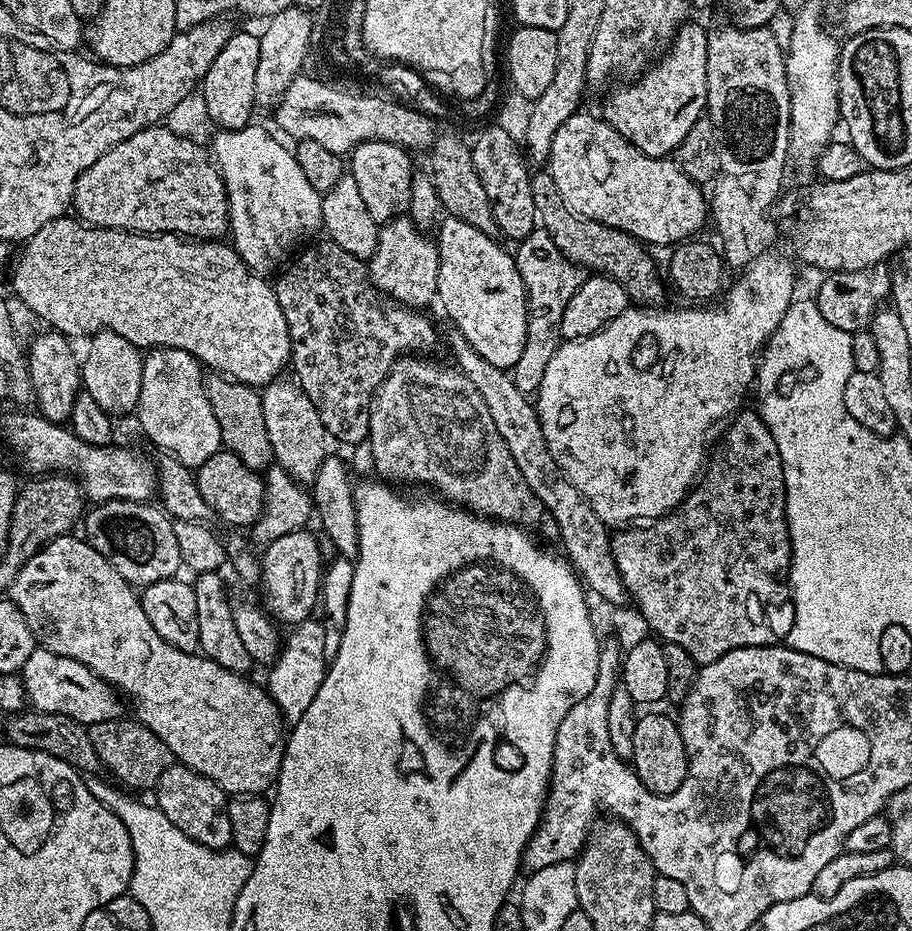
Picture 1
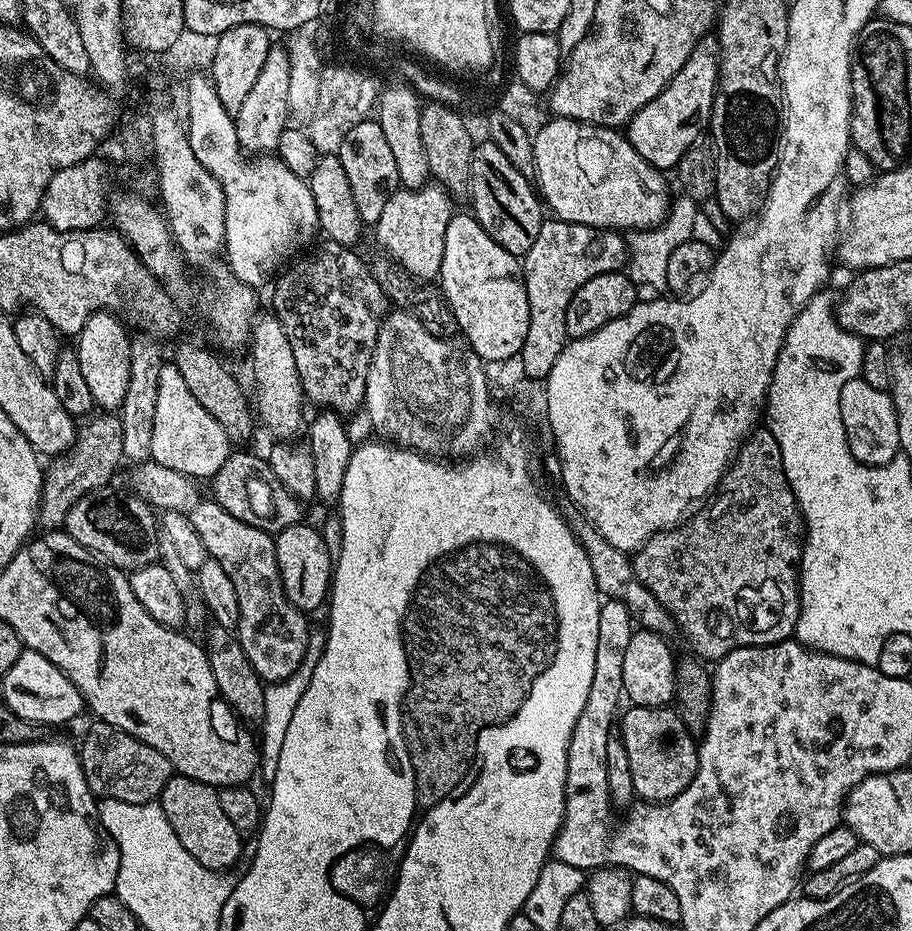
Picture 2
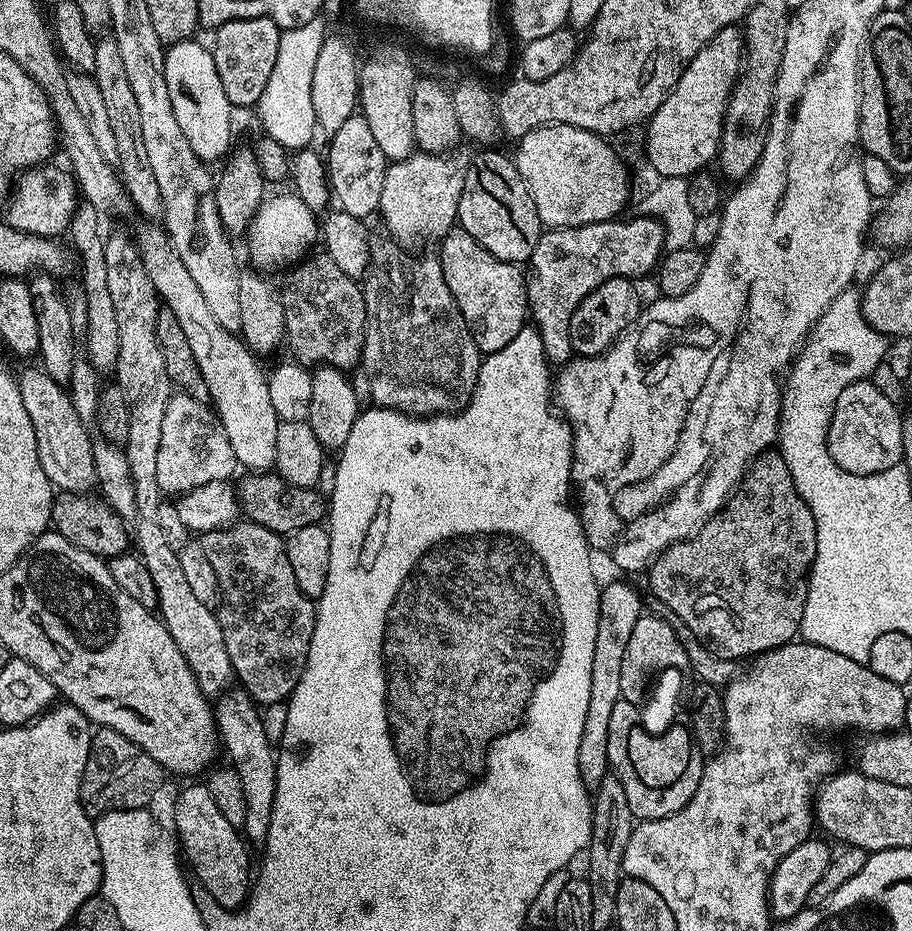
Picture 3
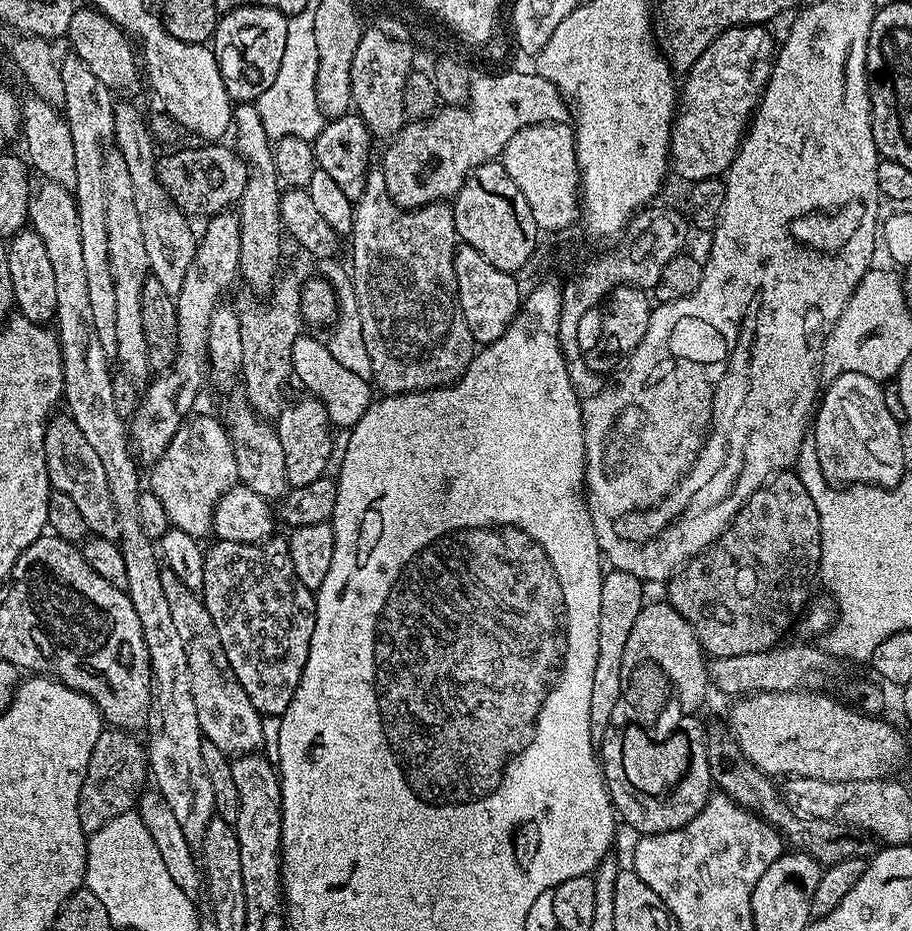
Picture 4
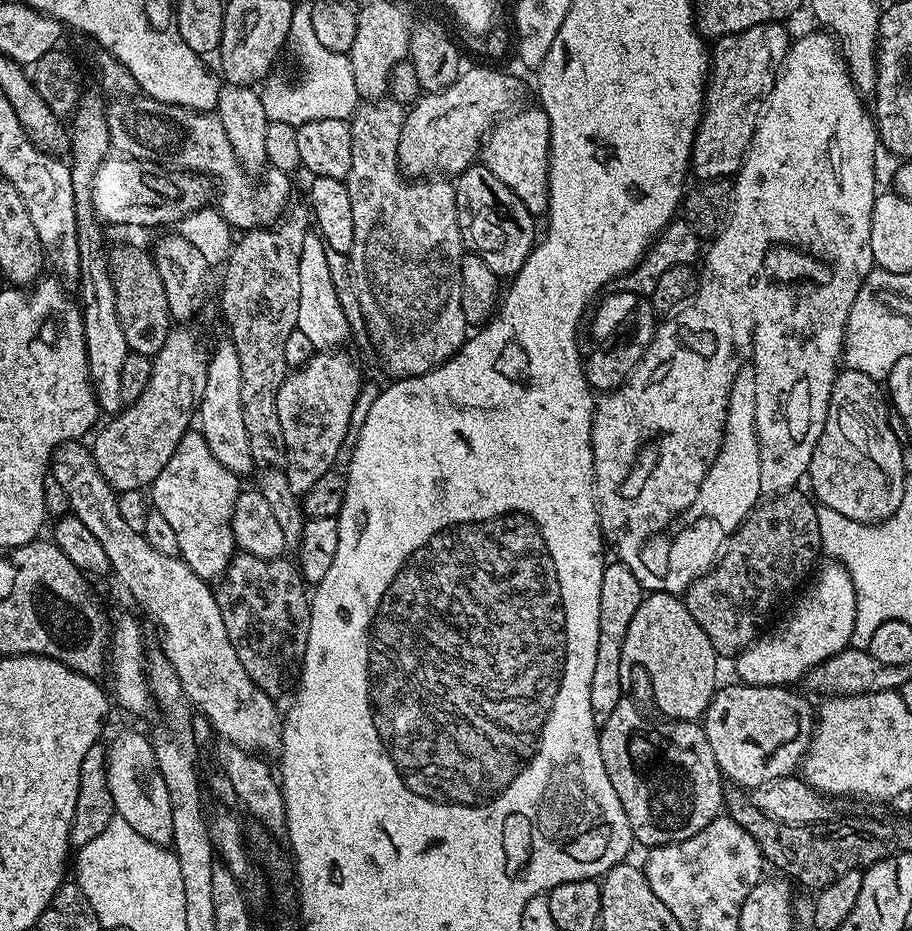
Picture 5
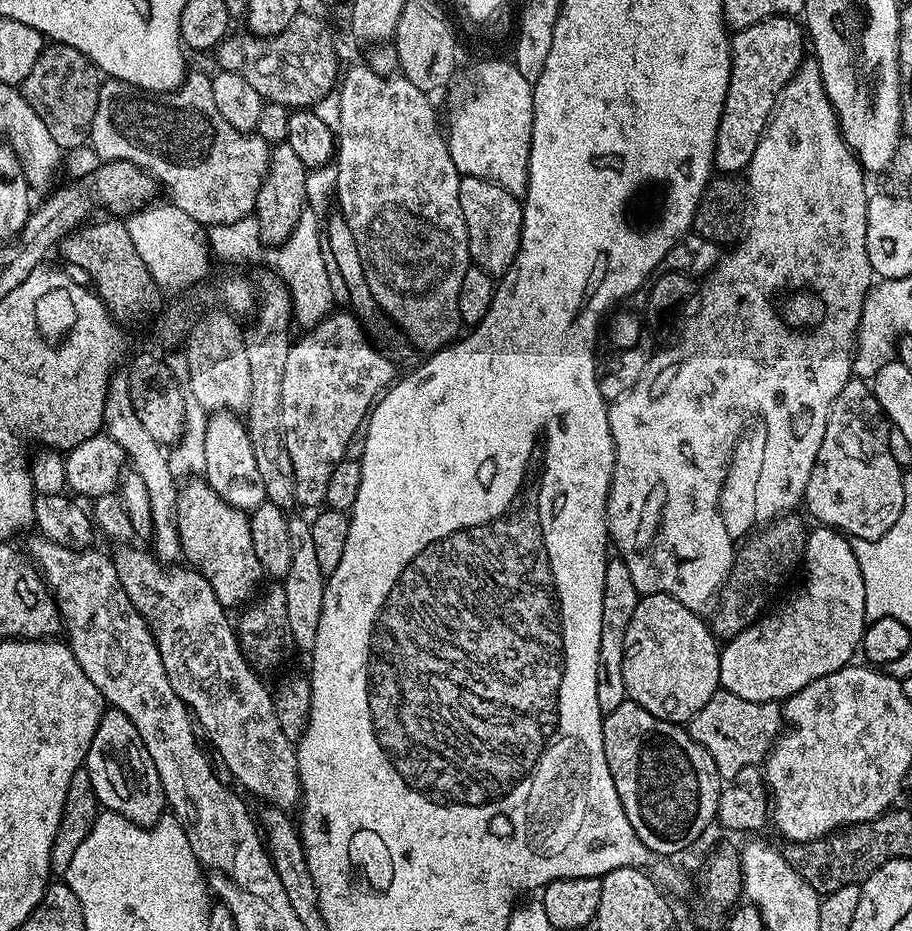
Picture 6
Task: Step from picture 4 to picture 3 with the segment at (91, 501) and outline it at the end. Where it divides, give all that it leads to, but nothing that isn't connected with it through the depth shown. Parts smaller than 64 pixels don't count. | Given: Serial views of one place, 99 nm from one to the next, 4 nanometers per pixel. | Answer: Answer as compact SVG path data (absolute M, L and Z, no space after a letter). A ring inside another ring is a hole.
M38 368L24 371L18 379L22 406L26 406L26 414L30 414L30 426L34 426L38 458L53 489L60 492L91 493L97 487L96 463L92 453L93 437L88 436L89 425L86 421L78 418L78 410L74 410L71 396L62 385L54 382L54 378Z

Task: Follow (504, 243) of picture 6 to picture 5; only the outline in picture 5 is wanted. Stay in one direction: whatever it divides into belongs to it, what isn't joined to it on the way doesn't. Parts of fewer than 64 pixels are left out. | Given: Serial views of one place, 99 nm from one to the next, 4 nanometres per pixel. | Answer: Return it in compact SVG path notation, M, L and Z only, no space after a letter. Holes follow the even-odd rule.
M473 162L465 172L455 177L454 183L458 226L462 230L465 249L471 255L482 258L482 262L486 262L486 266L490 266L498 278L516 276L538 243L537 221L532 212L526 210L518 194L514 194L506 182L490 174L482 162Z

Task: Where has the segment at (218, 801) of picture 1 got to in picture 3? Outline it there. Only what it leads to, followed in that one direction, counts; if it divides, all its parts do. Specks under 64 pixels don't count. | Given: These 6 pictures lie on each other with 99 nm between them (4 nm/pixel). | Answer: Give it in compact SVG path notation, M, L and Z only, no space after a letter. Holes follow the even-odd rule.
M200 782L200 784L192 784L189 788L184 788L180 792L180 797L176 800L176 832L174 828L174 836L178 841L179 847L182 849L183 859L186 861L187 867L190 869L192 867L192 872L197 876L199 887L204 888L209 894L210 898L214 898L217 909L220 910L235 910L245 903L248 899L248 894L250 891L250 876L248 880L248 852L249 849L246 847L246 840L243 835L234 827L230 826L229 822L226 822L226 817L218 810L218 805L213 799L213 795L210 794L207 783Z

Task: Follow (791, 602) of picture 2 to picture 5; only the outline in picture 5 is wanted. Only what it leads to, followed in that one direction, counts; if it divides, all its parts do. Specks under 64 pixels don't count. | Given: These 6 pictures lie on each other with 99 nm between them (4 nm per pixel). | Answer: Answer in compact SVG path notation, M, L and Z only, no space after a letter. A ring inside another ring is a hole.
M800 490L781 492L765 499L752 509L739 528L728 537L727 545L712 565L712 569L705 576L698 577L687 592L683 593L684 605L690 610L694 622L698 622L702 630L706 630L710 646L714 646L714 650L721 657L735 658L743 648L749 648L769 623L768 615L775 610L776 603L792 591L795 593L817 567L816 555L819 557L822 549L816 510L813 497L808 494L803 496Z

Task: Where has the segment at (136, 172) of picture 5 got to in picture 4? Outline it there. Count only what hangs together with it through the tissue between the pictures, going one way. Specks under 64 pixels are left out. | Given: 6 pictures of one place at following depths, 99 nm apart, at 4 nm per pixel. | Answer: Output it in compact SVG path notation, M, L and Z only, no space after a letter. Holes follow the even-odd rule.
M224 142L198 144L196 148L186 148L170 156L163 156L157 159L156 176L172 201L190 218L209 218L225 211L238 198L234 188L232 192L232 186L243 187L248 179L244 159L238 155L235 147L226 146Z

